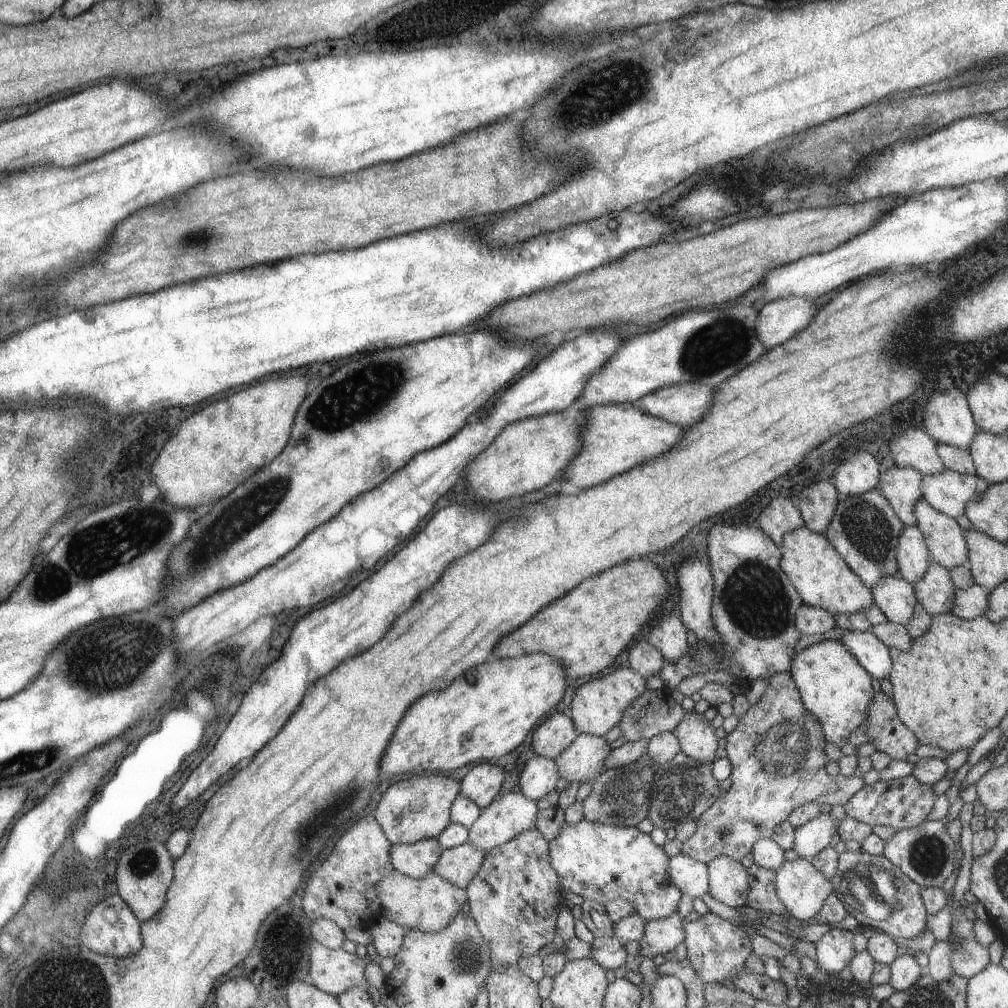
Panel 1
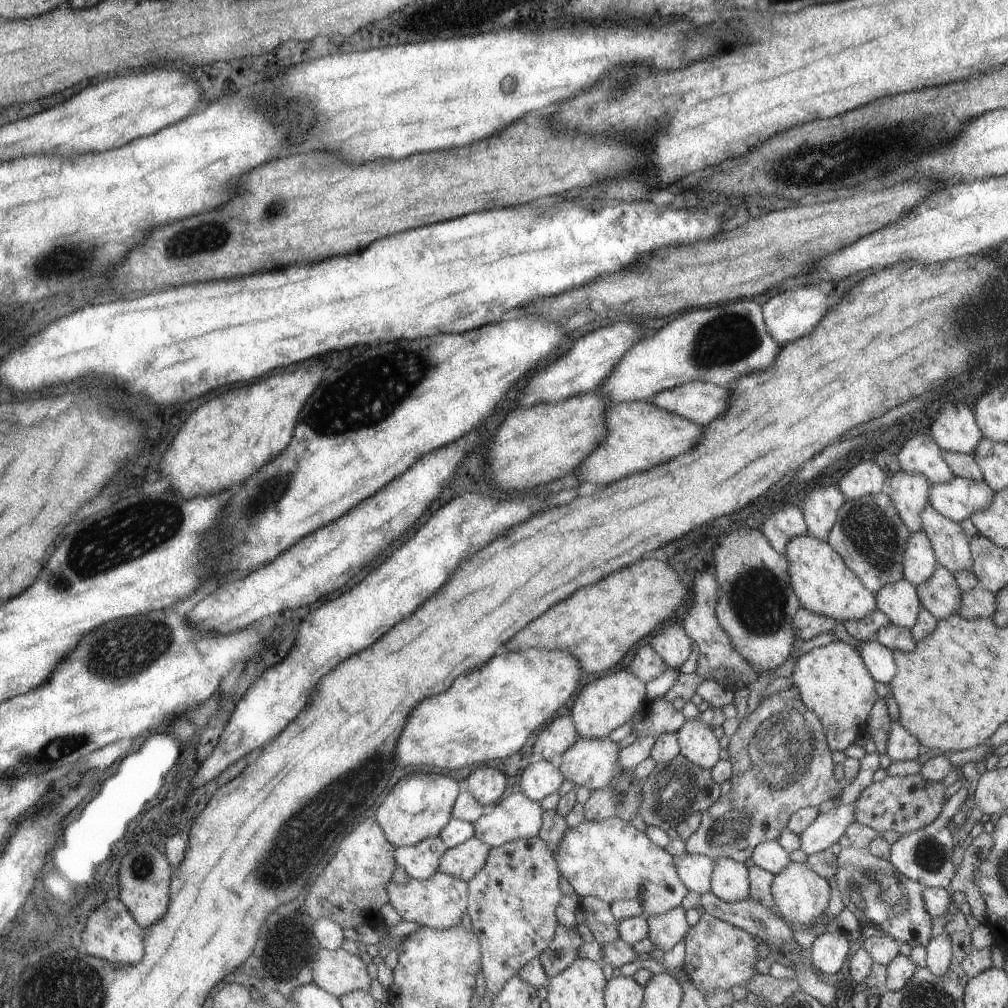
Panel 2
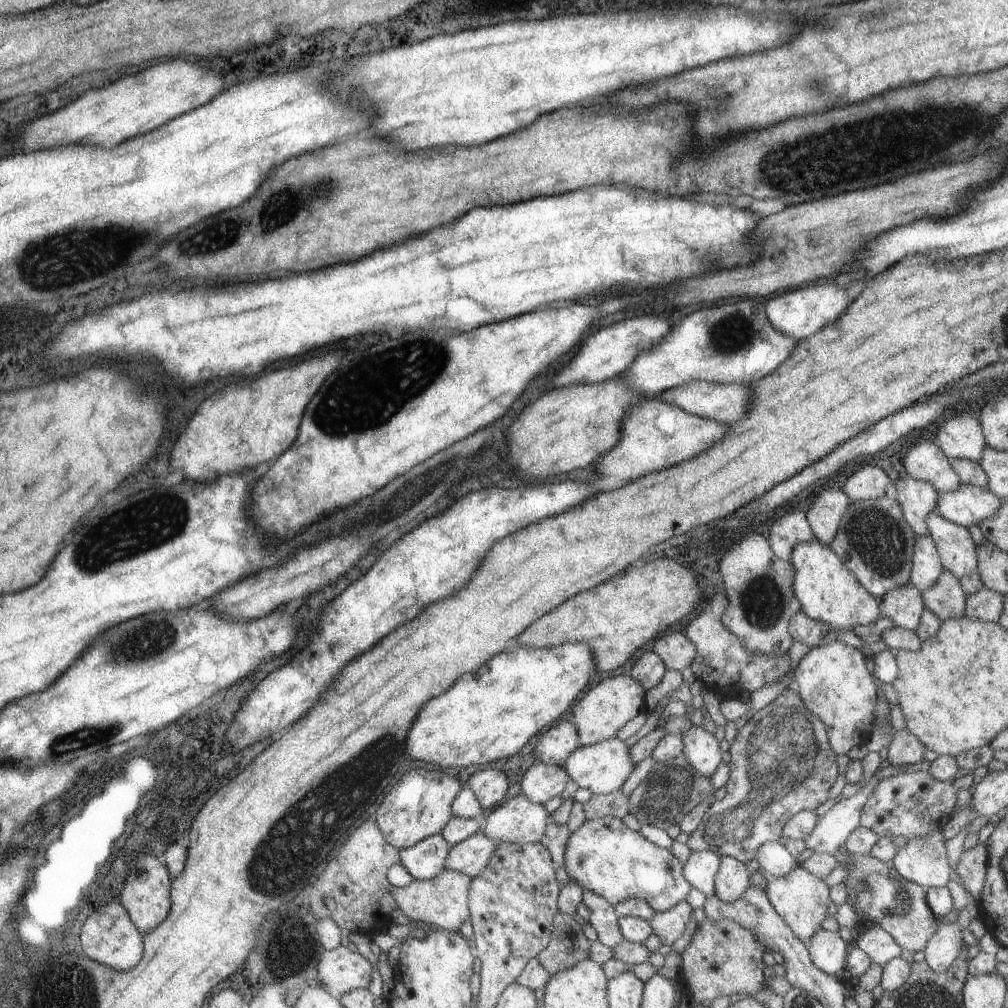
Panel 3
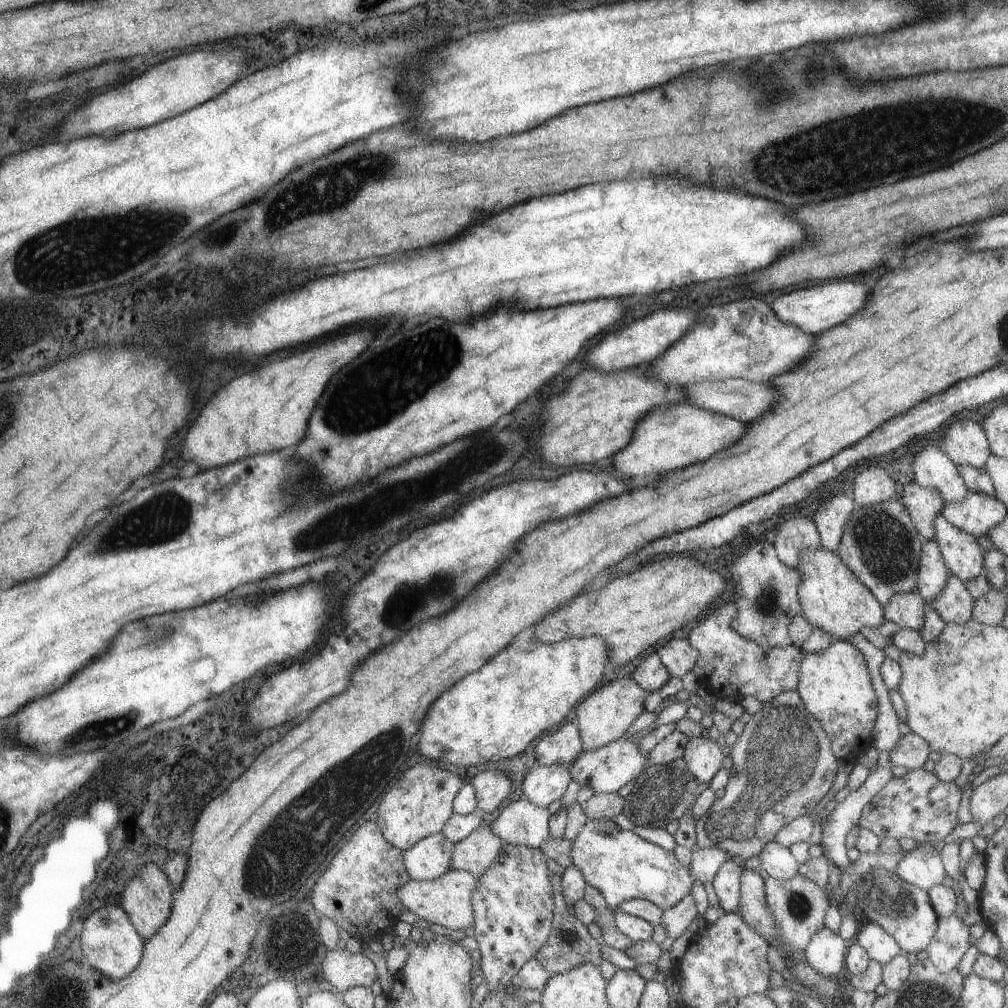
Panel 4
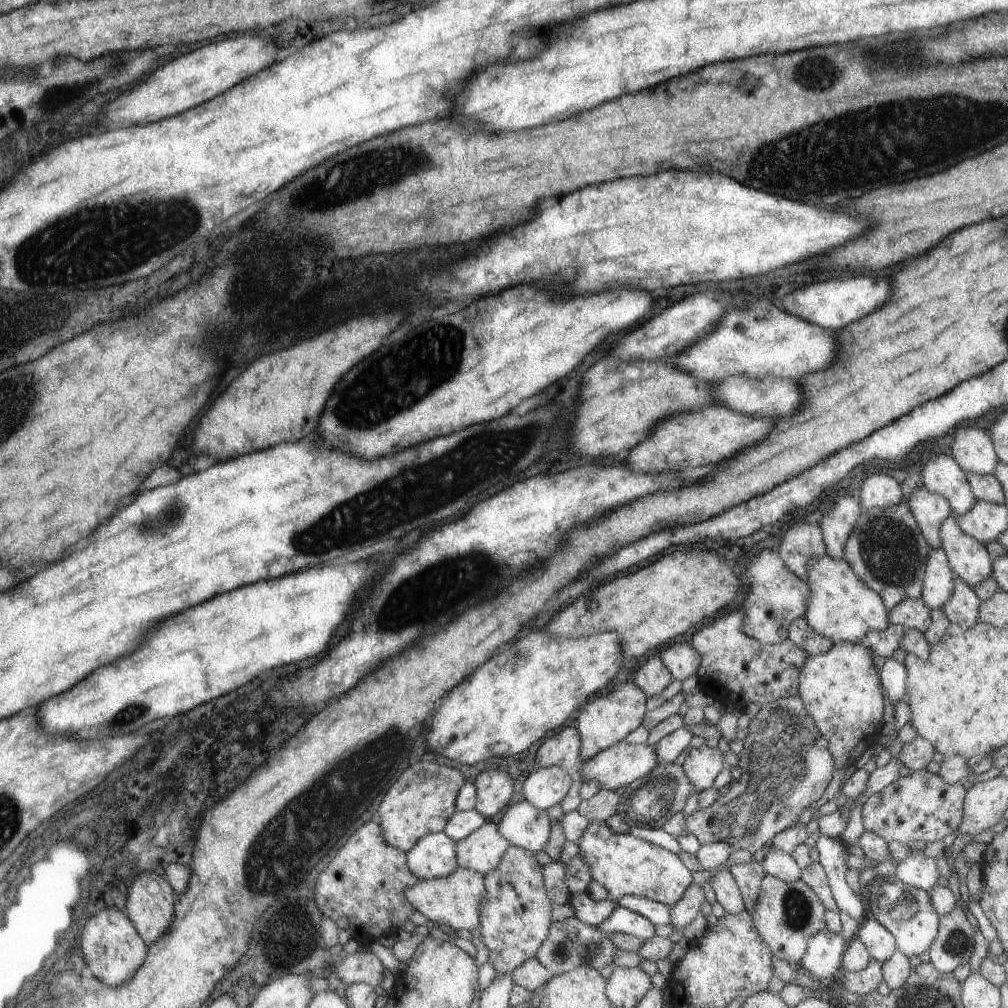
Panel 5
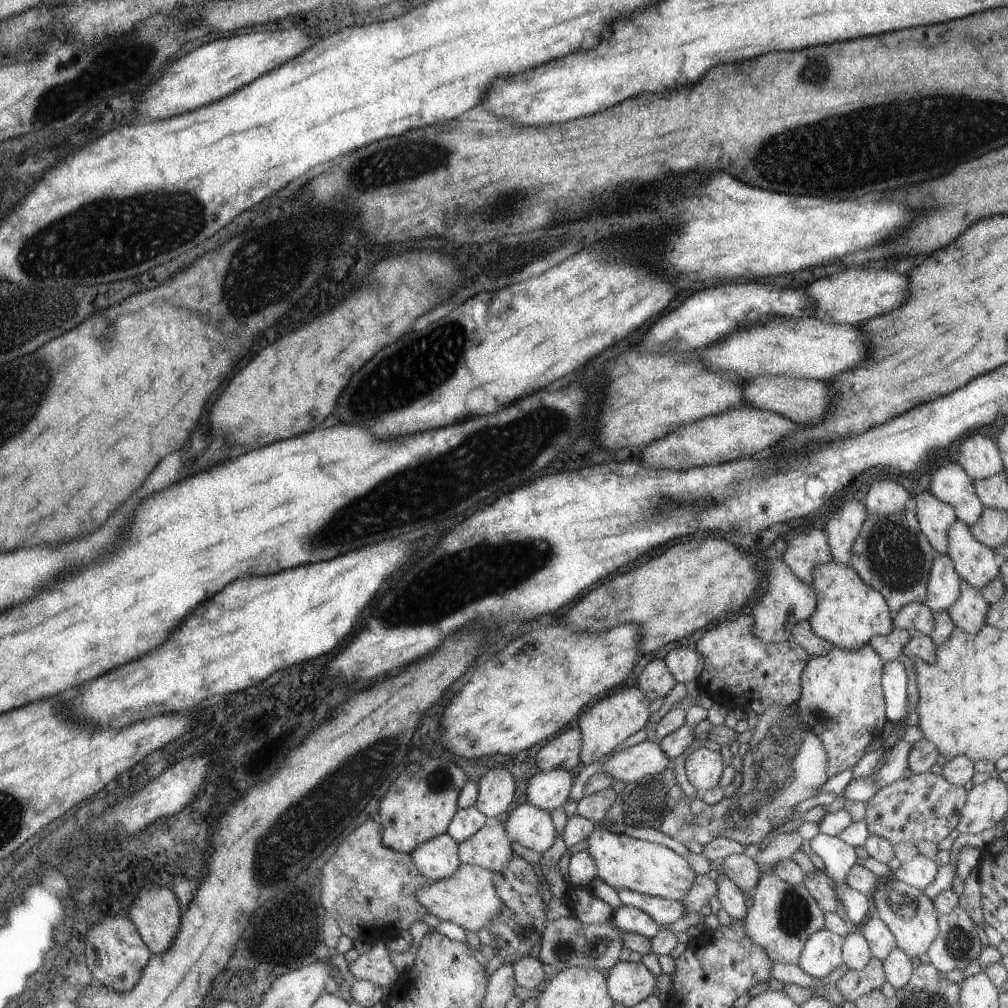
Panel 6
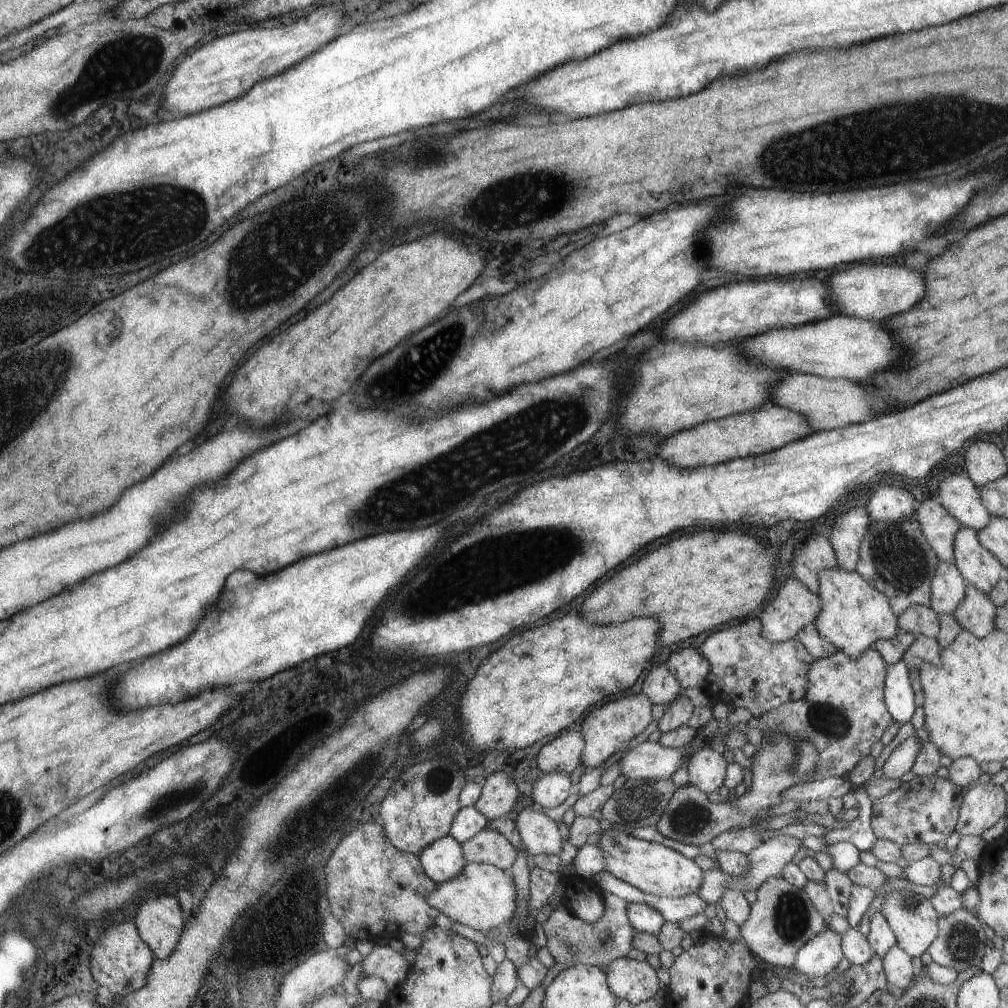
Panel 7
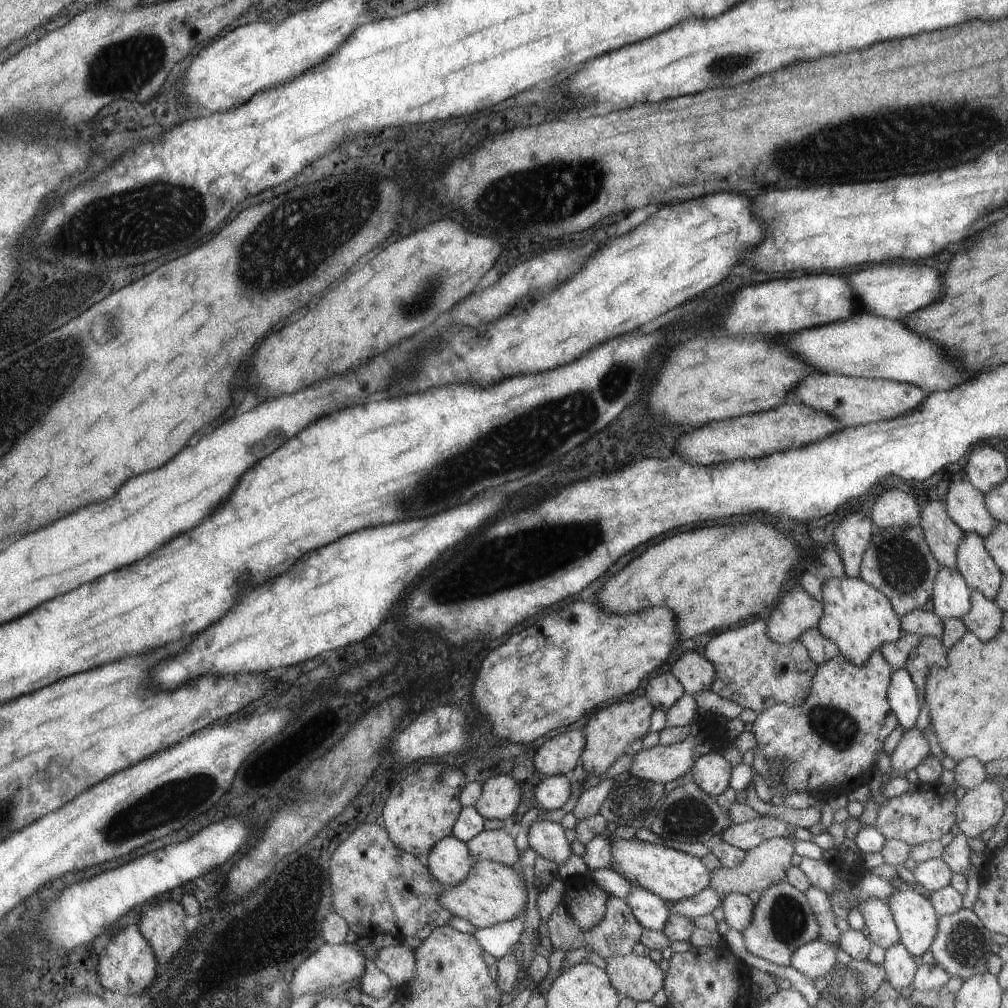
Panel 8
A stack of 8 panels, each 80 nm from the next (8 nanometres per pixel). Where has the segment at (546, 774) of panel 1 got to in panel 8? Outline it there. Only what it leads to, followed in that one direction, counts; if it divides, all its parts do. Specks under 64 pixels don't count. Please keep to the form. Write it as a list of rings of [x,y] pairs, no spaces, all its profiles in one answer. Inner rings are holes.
[[[549,775],[535,786],[535,800],[538,806],[549,811],[560,808],[565,804],[571,792],[571,783],[565,775]]]

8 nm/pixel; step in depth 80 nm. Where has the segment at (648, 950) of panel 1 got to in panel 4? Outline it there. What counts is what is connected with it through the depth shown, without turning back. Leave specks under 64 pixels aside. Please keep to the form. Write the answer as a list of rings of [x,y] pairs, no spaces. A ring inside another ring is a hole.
[[[688,893],[674,907],[663,911],[659,925],[665,929],[666,937],[677,939],[696,916],[698,913],[693,898]]]

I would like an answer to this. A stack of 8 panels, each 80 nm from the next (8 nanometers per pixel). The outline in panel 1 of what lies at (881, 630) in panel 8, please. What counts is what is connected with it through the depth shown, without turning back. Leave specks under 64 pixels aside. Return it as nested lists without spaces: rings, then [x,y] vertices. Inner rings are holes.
[[[803,524],[786,532],[779,547],[782,551],[781,569],[790,577],[803,603],[825,609],[831,614],[852,613],[873,605],[870,588],[843,560],[824,533],[816,533]]]

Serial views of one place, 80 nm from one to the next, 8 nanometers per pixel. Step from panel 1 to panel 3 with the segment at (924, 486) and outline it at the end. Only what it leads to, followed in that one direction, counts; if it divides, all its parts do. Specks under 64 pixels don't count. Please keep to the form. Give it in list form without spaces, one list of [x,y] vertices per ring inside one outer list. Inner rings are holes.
[[[961,483],[959,490],[938,492],[938,503],[934,512],[953,524],[968,528],[972,525],[979,526],[979,522],[995,516],[1001,503],[988,488]]]

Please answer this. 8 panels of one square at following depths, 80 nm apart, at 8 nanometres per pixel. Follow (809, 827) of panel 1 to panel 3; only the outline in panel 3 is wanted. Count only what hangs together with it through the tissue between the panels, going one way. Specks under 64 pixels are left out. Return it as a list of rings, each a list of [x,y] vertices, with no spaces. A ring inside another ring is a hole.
[[[873,774],[867,778],[865,786],[861,786],[853,796],[845,799],[836,798],[835,805],[818,818],[813,830],[805,838],[807,849],[829,856],[839,852],[839,847],[846,842],[849,832],[859,825],[861,810],[879,782],[881,779]]]

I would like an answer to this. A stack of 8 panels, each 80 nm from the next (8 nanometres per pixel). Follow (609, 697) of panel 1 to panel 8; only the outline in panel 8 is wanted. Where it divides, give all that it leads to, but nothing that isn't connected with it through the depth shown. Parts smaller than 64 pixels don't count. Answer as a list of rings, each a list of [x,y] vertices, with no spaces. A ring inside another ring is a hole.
[[[643,695],[629,701],[612,702],[610,705],[599,708],[597,712],[593,712],[585,724],[584,730],[586,732],[586,748],[582,752],[583,764],[581,766],[586,774],[602,776],[633,740],[643,738],[649,732],[650,714],[653,709],[650,700]]]

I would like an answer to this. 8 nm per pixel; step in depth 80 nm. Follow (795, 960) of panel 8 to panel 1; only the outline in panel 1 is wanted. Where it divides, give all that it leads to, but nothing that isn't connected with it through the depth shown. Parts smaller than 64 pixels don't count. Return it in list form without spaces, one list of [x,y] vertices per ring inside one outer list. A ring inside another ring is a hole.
[[[829,929],[814,944],[817,968],[825,973],[837,973],[854,958],[855,950],[851,944],[851,931],[845,929]]]

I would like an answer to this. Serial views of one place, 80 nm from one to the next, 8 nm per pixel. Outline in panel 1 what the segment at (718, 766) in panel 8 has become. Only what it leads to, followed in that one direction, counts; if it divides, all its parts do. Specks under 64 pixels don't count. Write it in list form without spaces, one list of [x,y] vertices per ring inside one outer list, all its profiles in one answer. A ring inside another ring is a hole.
[[[693,710],[683,715],[681,722],[673,730],[678,737],[681,751],[694,761],[709,763],[717,748],[717,738],[713,728],[701,713]]]

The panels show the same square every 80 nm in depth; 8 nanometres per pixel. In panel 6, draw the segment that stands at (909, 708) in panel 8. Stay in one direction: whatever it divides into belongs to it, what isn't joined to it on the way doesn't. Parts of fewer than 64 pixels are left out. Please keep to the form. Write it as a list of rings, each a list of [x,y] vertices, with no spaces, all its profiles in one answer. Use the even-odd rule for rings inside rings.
[[[898,659],[886,661],[883,667],[882,685],[886,695],[887,720],[896,723],[905,720],[907,712],[907,674]]]

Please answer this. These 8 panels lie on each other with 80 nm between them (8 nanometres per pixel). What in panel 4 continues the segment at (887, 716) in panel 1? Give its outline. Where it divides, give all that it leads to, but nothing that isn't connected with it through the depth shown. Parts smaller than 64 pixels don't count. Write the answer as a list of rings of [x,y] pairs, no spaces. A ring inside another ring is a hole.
[[[909,733],[901,736],[893,750],[889,750],[887,764],[891,767],[903,766],[907,771],[920,769],[928,760],[930,746],[922,737]]]

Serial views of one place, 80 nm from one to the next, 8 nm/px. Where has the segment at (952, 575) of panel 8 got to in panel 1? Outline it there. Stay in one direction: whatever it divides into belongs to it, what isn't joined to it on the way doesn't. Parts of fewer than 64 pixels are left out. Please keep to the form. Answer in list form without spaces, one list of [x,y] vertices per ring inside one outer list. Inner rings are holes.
[[[916,524],[902,528],[902,534],[898,538],[897,561],[897,575],[911,584],[921,579],[929,567],[930,551],[926,547],[922,531]]]

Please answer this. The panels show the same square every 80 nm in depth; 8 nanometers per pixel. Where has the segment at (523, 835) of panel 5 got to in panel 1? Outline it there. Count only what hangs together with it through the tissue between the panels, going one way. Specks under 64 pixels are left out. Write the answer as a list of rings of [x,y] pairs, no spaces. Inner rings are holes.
[[[504,793],[496,796],[493,802],[480,808],[475,822],[468,828],[466,842],[480,851],[489,851],[511,840],[519,832],[535,827],[537,814],[537,803],[521,793]]]

